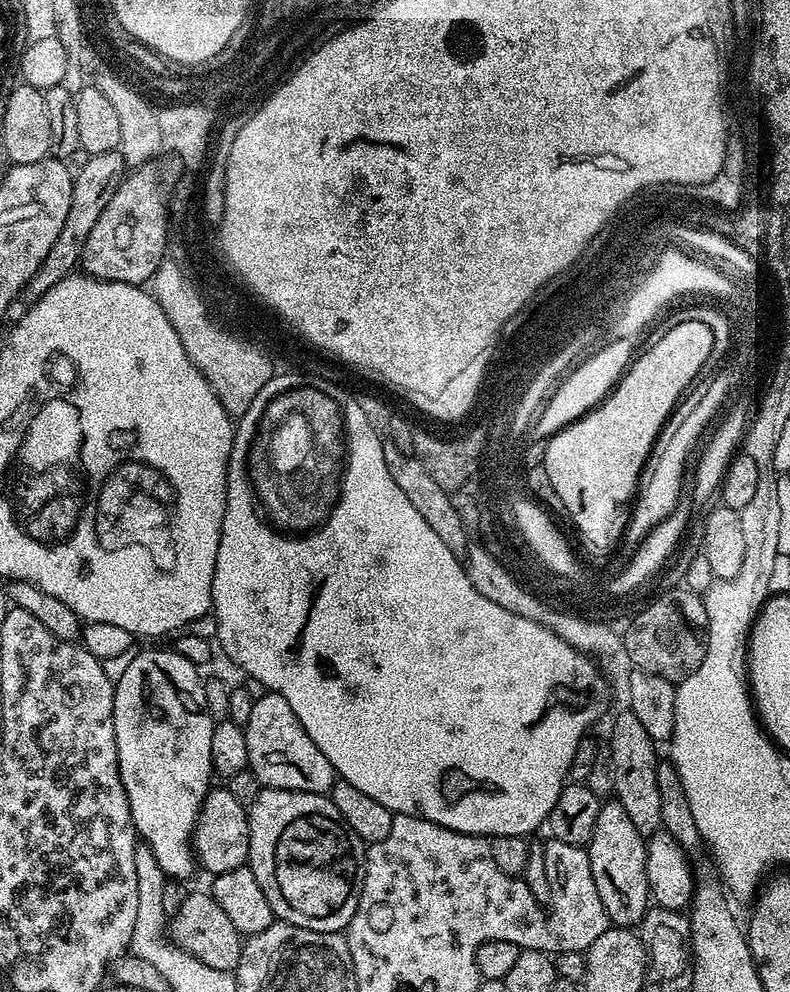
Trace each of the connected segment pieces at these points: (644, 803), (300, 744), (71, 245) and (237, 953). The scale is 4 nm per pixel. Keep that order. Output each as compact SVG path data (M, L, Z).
M629 710L617 714L612 724L610 738L610 757L612 773L615 774L614 796L625 807L630 822L645 836L659 831L663 824L662 800L659 797L657 766L660 763L656 757L656 742L648 734L644 725Z
M268 691L264 698L254 700L254 710L250 710L250 718L242 727L246 734L248 768L260 779L263 787L331 793L338 779L334 766L326 754L314 746L314 738L306 734L302 722L298 722L298 714L294 714L290 702L286 702L282 694Z
M119 150L89 155L85 160L85 164L74 172L70 211L66 213L66 223L62 225L62 230L58 230L58 238L54 246L50 246L50 254L43 260L42 266L38 266L34 278L28 283L29 293L39 294L47 288L54 287L58 281L64 279L64 267L67 264L79 265L80 255L86 246L86 238L90 238L90 230L94 230L94 222L98 222L102 210L106 210L106 202L114 198L114 190L118 190L118 186L125 178L126 163Z
M189 891L180 909L171 913L166 932L177 948L214 970L235 973L242 958L245 937L241 936L234 922L230 922L230 914L226 914L226 910L222 910L222 906L218 906L216 899L207 891Z

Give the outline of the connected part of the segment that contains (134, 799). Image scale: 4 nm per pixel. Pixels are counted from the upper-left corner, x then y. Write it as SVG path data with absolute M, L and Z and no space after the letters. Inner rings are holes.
M175 650L169 652L137 651L134 662L126 674L114 684L114 734L118 750L118 766L126 798L130 802L132 824L139 839L151 848L158 858L165 877L187 881L187 876L197 870L194 855L193 832L200 821L204 800L213 787L212 739L216 724L206 706L204 680L196 664L180 656Z

